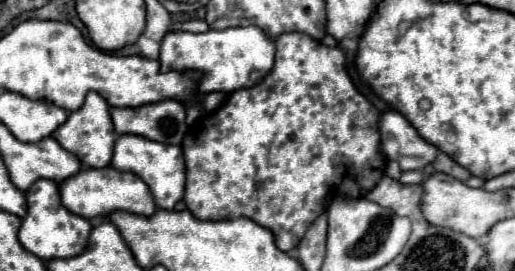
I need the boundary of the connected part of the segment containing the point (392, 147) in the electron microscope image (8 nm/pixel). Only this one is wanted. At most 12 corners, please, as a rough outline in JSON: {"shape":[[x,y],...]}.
{"shape":[[396,110],[380,116],[382,156],[420,170],[438,148]]}

